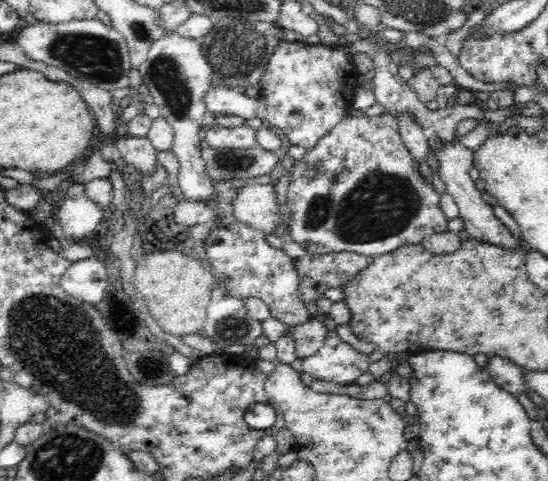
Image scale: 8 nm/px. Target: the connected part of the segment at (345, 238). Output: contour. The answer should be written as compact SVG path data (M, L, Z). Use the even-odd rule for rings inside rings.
M384 112L380 116L368 115L356 117L353 115L344 116L328 134L324 134L316 146L308 150L307 156L301 160L294 160L294 167L290 171L291 181L287 189L286 200L288 207L289 234L292 240L306 248L308 253L326 254L331 252L355 252L367 257L375 257L381 254L388 254L397 248L406 245L420 245L420 242L432 234L446 232L448 228L448 218L444 215L440 207L440 196L432 183L428 183L419 172L419 164L413 159L412 154L408 153L408 148L404 146L399 132L399 122L396 113Z

